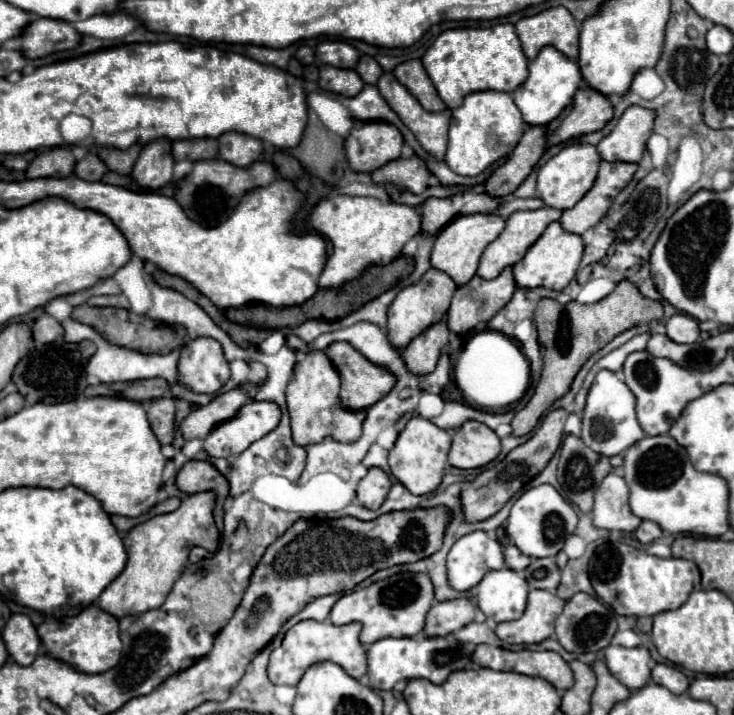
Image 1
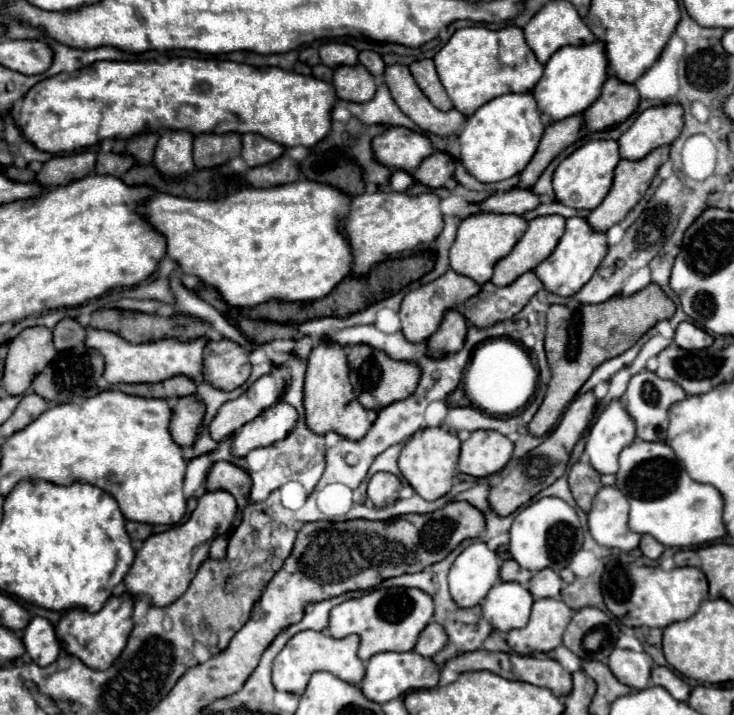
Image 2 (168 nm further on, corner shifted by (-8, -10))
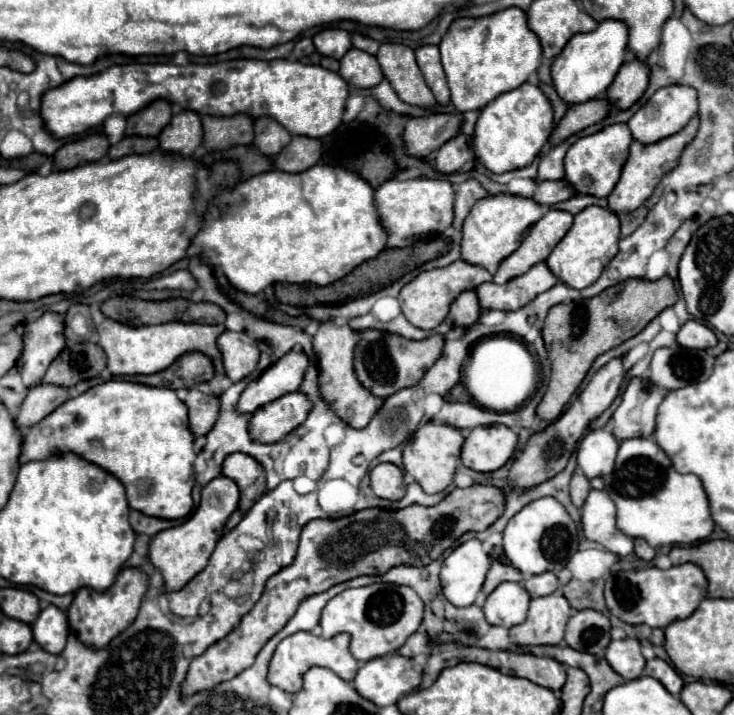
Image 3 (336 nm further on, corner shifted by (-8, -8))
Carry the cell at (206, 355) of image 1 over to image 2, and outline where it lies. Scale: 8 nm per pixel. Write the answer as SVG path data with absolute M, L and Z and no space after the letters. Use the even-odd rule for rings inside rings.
M226 338L208 342L204 348L204 370L214 388L224 392L236 390L250 376L248 352Z

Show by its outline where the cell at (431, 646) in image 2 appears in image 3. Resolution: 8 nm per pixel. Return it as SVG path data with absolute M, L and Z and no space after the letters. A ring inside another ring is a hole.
M416 632L408 638L408 642L404 642L404 646L400 646L400 650L396 650L394 654L400 654L400 656L406 656L406 658L414 658L416 654L422 654L430 648L430 640L428 640L428 634L422 634L422 632Z

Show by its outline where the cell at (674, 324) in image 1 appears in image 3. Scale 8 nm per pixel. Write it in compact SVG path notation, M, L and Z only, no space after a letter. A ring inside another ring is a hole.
M688 320L678 332L678 344L688 350L706 350L718 344L716 334L702 322Z

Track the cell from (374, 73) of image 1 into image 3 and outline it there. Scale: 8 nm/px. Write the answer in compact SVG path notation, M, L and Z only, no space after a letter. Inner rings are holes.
M352 32L352 46L354 48L360 48L360 50L364 50L368 54L376 54L378 48L380 48L380 44L376 40L372 40L368 36L362 36L358 32Z

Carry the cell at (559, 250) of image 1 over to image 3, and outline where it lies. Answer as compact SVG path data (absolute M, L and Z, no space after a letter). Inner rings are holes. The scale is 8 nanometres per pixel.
M588 206L580 214L574 216L572 228L566 232L566 236L560 240L560 244L552 250L546 264L548 268L558 276L560 282L572 286L572 288L586 288L594 284L608 262L618 252L618 240L620 240L620 220L618 216L602 206Z

